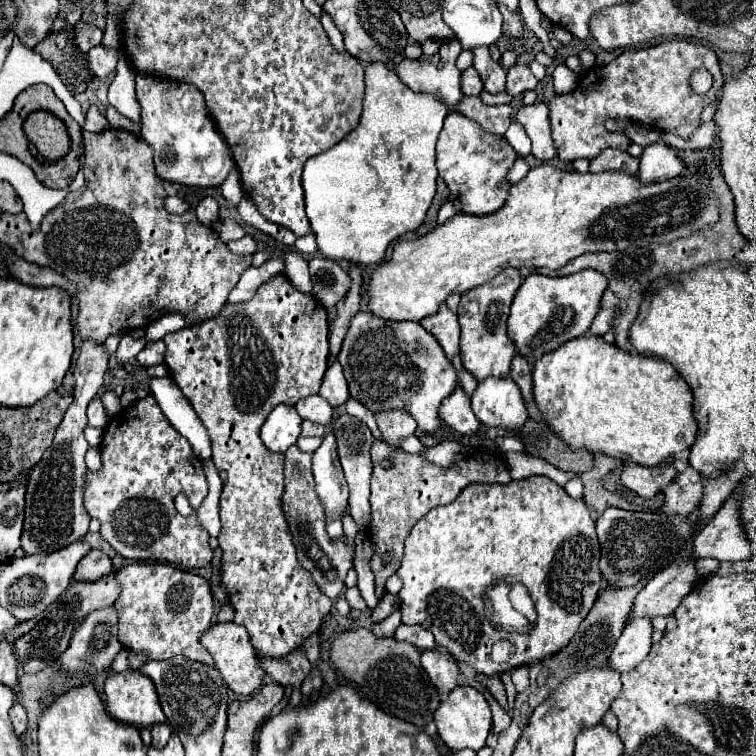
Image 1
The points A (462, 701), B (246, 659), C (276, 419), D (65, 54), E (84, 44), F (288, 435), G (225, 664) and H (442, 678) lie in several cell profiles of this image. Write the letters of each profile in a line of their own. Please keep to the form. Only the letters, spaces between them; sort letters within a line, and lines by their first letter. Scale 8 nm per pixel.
A
B G
C F
D
E
H

